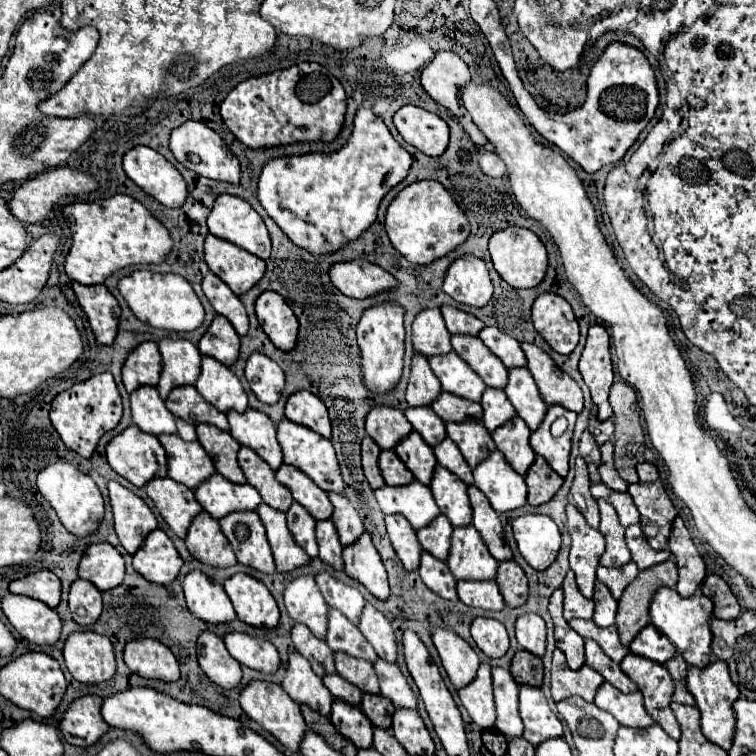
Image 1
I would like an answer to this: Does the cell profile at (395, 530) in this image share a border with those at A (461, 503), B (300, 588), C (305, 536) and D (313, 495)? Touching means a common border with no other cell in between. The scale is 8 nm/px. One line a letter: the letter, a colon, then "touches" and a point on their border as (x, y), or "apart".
A: apart
B: apart
C: apart
D: apart

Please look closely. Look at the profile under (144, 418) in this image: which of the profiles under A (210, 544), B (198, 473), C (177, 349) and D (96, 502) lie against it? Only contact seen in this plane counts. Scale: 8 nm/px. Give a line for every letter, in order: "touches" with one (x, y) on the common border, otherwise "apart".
A: apart
B: touches (166, 433)
C: touches (159, 394)
D: apart

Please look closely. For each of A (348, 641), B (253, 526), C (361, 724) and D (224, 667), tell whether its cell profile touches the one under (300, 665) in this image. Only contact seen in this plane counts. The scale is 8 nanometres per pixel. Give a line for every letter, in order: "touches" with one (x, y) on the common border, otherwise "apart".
A: apart
B: apart
C: touches (330, 707)
D: apart

